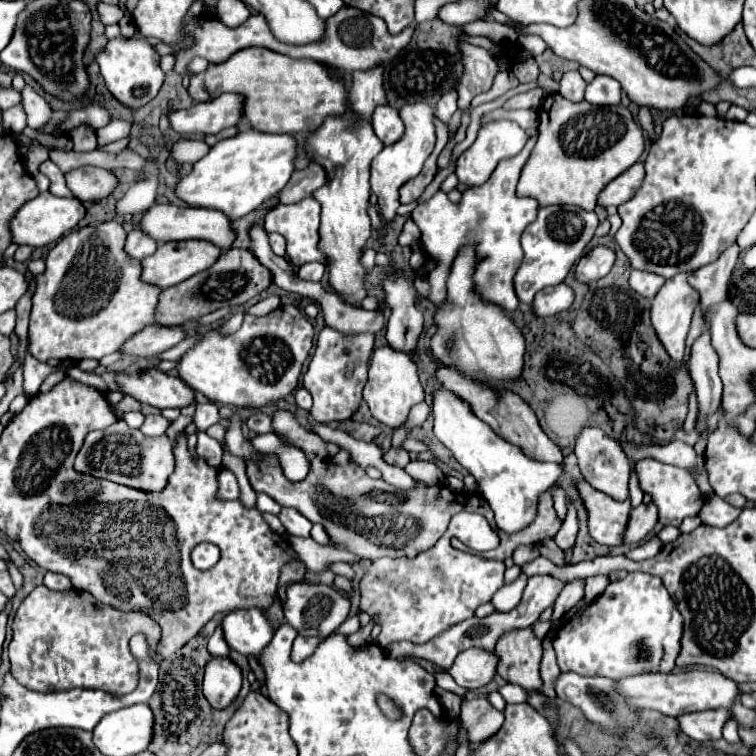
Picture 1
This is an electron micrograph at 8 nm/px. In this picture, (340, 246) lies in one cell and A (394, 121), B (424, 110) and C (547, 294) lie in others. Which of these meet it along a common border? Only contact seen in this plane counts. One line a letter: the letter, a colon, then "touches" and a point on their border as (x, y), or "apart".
A: touches (376, 135)
B: touches (370, 169)
C: apart

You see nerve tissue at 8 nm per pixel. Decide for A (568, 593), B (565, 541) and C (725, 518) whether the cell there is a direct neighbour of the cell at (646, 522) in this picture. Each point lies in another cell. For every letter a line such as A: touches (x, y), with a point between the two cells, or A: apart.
A: apart
B: apart
C: apart

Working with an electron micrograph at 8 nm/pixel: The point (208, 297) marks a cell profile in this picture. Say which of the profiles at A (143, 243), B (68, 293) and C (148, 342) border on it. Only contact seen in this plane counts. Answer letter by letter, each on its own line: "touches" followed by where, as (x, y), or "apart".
A: apart
B: touches (157, 305)
C: touches (170, 325)

